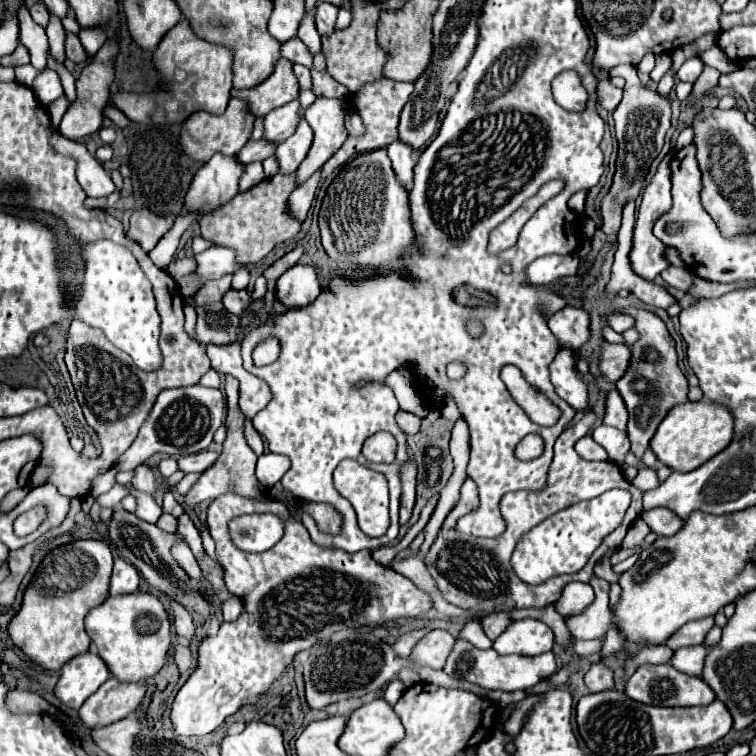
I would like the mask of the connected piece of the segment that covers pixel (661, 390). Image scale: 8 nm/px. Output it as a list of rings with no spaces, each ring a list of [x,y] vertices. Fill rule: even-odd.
[[[623,308],[621,314],[635,318],[635,330],[639,332],[639,342],[631,346],[631,360],[627,372],[617,380],[617,390],[621,398],[625,400],[629,422],[627,422],[627,436],[631,440],[631,450],[641,462],[645,450],[649,448],[649,442],[659,426],[659,422],[665,418],[669,408],[675,404],[687,402],[687,378],[677,366],[677,352],[675,342],[665,326],[665,322],[653,314],[639,308]],[[673,350],[673,358],[671,358]]]

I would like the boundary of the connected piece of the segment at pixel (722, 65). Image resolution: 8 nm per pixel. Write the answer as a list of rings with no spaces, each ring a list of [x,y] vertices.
[[[713,46],[713,48],[705,50],[705,52],[701,52],[701,54],[699,54],[699,58],[701,58],[707,66],[717,68],[721,74],[725,74],[725,72],[733,72],[735,68],[739,68],[735,62],[727,60],[727,58],[723,56],[723,52],[721,52],[717,46]]]

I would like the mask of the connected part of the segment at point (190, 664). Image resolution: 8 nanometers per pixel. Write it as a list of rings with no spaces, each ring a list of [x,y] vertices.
[[[181,644],[175,648],[173,658],[175,658],[177,666],[179,666],[181,676],[189,676],[189,674],[197,668],[197,658],[193,656],[193,652],[191,652],[189,648],[185,648],[185,646],[181,646]]]

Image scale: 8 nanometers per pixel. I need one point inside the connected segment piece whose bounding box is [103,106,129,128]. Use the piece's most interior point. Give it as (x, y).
(111, 112)

